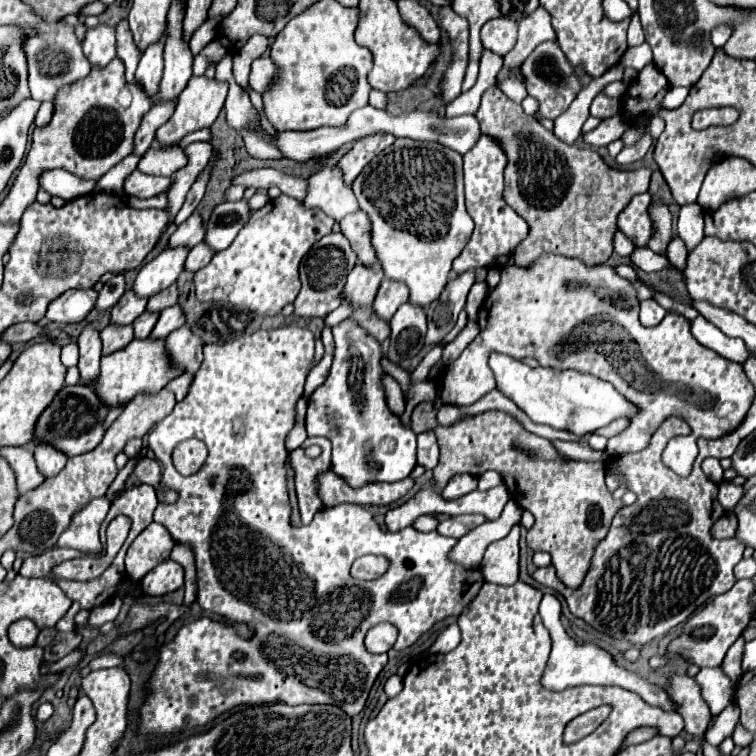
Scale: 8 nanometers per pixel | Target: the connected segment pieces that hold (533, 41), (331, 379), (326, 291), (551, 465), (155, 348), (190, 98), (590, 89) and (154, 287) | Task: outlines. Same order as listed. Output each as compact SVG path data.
M536 8L530 16L526 16L520 24L518 24L518 40L512 48L512 52L508 52L508 56L504 56L504 64L508 66L516 66L522 64L522 60L542 42L546 40L556 40L556 30L550 26L552 18L548 16L548 12L544 8Z
M354 320L336 324L332 334L336 342L334 364L324 384L320 384L308 400L306 432L308 436L330 438L334 472L348 480L350 486L358 488L366 482L402 480L416 466L416 434L404 430L398 416L386 406L384 388L380 384L380 376L384 374L380 368L380 344Z
M332 232L332 234L324 236L322 240L318 240L300 264L302 290L294 300L294 316L298 316L298 318L312 318L312 316L322 318L324 314L338 308L342 286L346 282L348 272L354 268L354 264L356 264L356 254L352 252L350 242L346 240L344 234Z
M436 399L422 402L412 412L412 430L434 430L440 444L440 462L432 470L436 488L442 490L456 474L480 478L484 472L500 472L510 496L520 508L534 514L536 522L527 531L526 544L532 550L544 550L552 556L558 578L568 588L578 588L588 572L592 548L608 532L612 516L622 502L614 500L604 484L604 466L596 462L566 462L558 456L550 440L524 430L512 416L490 410L474 418L466 418L448 428L436 424L436 412L442 402Z
M132 340L120 352L102 356L100 360L100 380L92 384L94 392L100 396L100 402L106 408L116 408L128 404L138 392L152 394L160 392L168 380L176 376L176 370L170 366L164 350L164 340Z
M192 76L188 86L182 90L182 94L176 100L176 110L170 116L170 120L158 128L156 132L156 144L162 148L170 148L170 146L178 146L178 142L196 130L202 128L210 128L214 124L214 120L218 118L224 100L226 100L226 92L228 92L228 84L226 82L218 82L218 80L210 80L206 76Z
M620 64L612 66L604 76L592 80L590 86L586 86L578 96L576 100L570 104L570 108L560 114L556 120L554 120L554 134L556 138L560 138L562 142L566 144L574 144L576 138L580 136L580 130L582 130L582 124L586 122L586 118L590 116L588 114L588 108L590 108L590 102L596 94L600 94L600 90L614 82L614 80L622 80L622 74L624 74L624 68Z
M190 248L162 250L154 260L144 264L132 286L132 290L136 290L136 296L150 298L156 292L162 292L164 288L174 284L184 268L184 258L188 250Z

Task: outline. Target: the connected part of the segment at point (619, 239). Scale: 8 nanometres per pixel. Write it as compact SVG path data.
M620 230L616 232L612 244L614 244L614 252L620 254L620 256L630 256L630 254L634 252L634 244L632 244Z

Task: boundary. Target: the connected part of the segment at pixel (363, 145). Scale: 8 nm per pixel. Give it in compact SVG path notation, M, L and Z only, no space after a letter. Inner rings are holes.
M372 134L372 136L364 136L360 140L354 142L352 150L346 152L338 162L336 168L342 170L342 180L346 186L352 186L352 182L356 180L356 176L362 172L362 168L374 158L378 156L384 148L388 148L396 138L392 134Z

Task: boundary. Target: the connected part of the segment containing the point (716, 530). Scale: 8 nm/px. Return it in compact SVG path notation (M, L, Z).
M728 512L718 520L716 526L712 526L714 538L732 538L736 534L738 520L734 513Z

